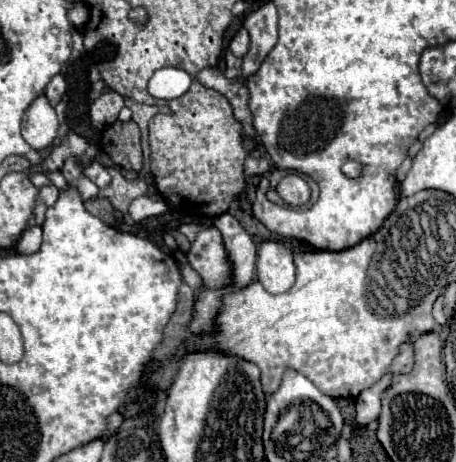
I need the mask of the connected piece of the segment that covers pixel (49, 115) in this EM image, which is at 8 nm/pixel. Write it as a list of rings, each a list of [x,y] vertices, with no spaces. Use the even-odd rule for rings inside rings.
[[[40,94],[24,112],[22,118],[22,138],[34,148],[34,150],[46,150],[58,134],[58,120],[56,112],[46,100],[44,94]]]

